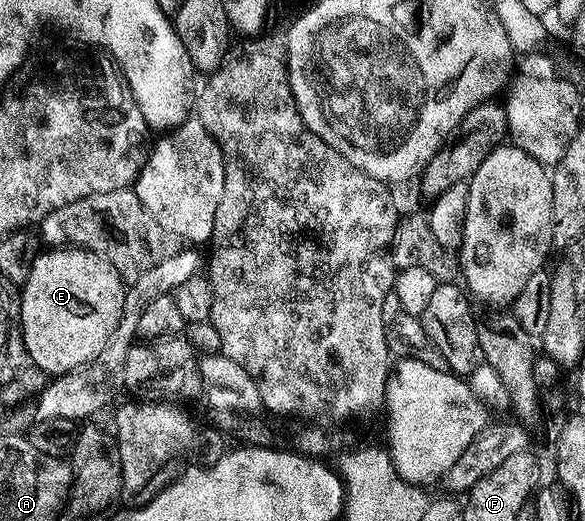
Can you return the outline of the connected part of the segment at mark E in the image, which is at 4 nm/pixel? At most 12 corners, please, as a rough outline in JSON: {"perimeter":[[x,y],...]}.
{"perimeter":[[85,249],[41,252],[18,333],[47,375],[125,320],[126,282]]}

